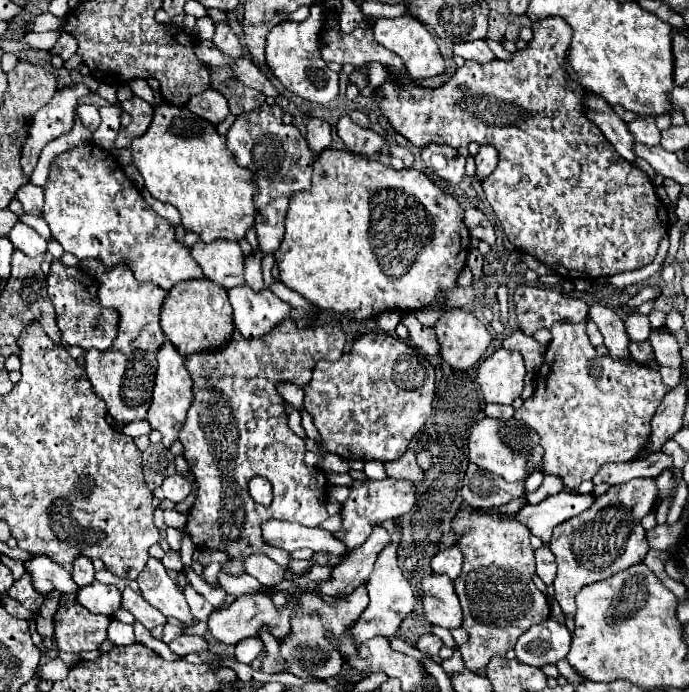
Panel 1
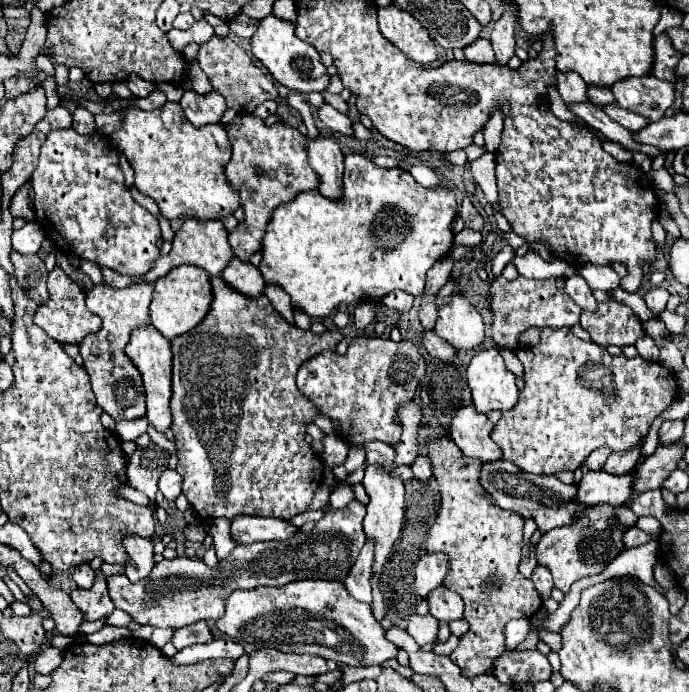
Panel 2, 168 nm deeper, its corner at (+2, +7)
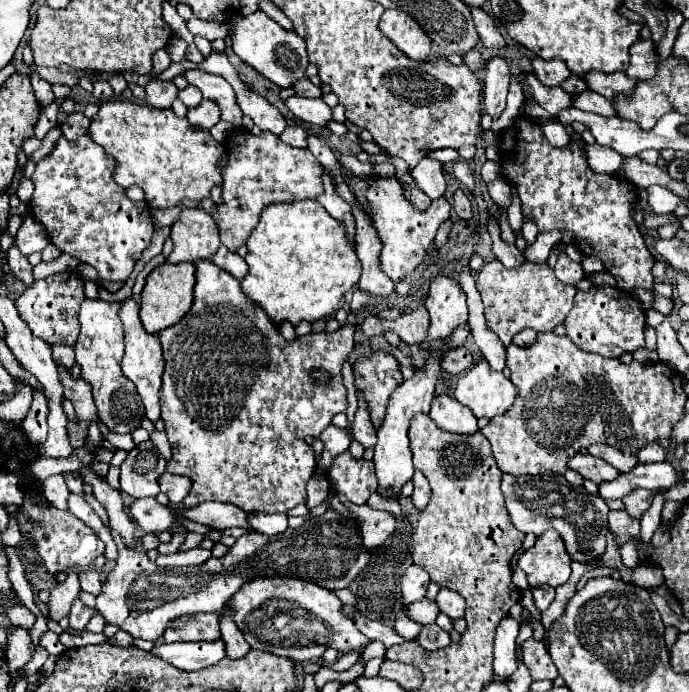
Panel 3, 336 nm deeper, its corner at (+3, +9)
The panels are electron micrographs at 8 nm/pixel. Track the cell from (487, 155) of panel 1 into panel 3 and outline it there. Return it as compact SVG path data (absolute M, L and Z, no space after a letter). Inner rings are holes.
M492 57L486 63L486 79L484 79L484 111L498 119L506 107L506 95L508 95L508 83L510 83L510 69L504 57Z

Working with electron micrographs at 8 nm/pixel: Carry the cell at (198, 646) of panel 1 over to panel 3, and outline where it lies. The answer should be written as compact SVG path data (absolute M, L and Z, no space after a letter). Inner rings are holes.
M198 613L190 617L180 617L164 633L166 643L178 641L214 641L220 639L218 615L216 613Z

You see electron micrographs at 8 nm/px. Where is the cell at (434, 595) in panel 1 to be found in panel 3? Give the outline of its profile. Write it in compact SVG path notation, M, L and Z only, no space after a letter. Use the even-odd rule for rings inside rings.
M440 589L440 593L436 595L436 603L438 603L440 611L446 613L450 619L464 617L464 601L458 593L454 593L450 589Z

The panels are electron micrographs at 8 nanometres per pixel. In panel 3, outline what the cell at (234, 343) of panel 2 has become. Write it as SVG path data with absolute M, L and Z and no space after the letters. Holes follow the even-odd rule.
M198 261L196 263L194 305L192 305L190 313L180 323L176 323L170 329L164 329L160 333L164 361L166 361L164 383L162 383L162 421L166 425L166 435L168 435L168 441L172 445L172 453L174 453L166 465L166 471L176 473L176 475L188 475L192 479L192 489L188 491L188 495L182 501L184 507L190 509L190 507L196 507L204 501L220 501L220 503L232 503L232 505L244 509L246 513L288 513L292 507L306 503L306 483L316 469L316 457L314 457L312 447L304 441L304 437L306 435L320 435L332 423L332 417L336 413L346 411L346 405L348 405L346 403L346 387L342 385L340 367L354 347L354 329L356 327L352 323L348 323L348 325L342 325L334 333L310 333L304 337L296 337L294 341L286 341L280 335L278 325L262 311L262 307L244 295L238 279L234 279L230 273L218 269L212 261ZM312 369L330 371L334 375L334 383L324 385L324 387L314 385L308 377Z

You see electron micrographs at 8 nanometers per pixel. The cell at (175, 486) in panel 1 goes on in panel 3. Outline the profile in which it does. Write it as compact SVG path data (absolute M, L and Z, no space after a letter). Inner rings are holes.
M164 471L160 475L160 491L164 495L168 495L172 505L178 505L178 503L182 503L186 493L190 491L190 479L184 475L172 475L172 473Z

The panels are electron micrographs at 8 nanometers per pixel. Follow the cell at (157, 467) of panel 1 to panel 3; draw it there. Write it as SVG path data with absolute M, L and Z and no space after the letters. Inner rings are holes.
M142 441L136 445L128 459L120 467L120 487L132 497L156 497L158 475L166 469L166 459L160 455L152 441Z

